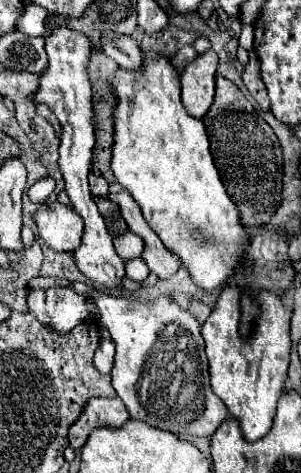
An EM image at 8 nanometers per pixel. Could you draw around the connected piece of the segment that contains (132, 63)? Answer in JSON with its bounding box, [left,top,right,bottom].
[102,36,142,70]

